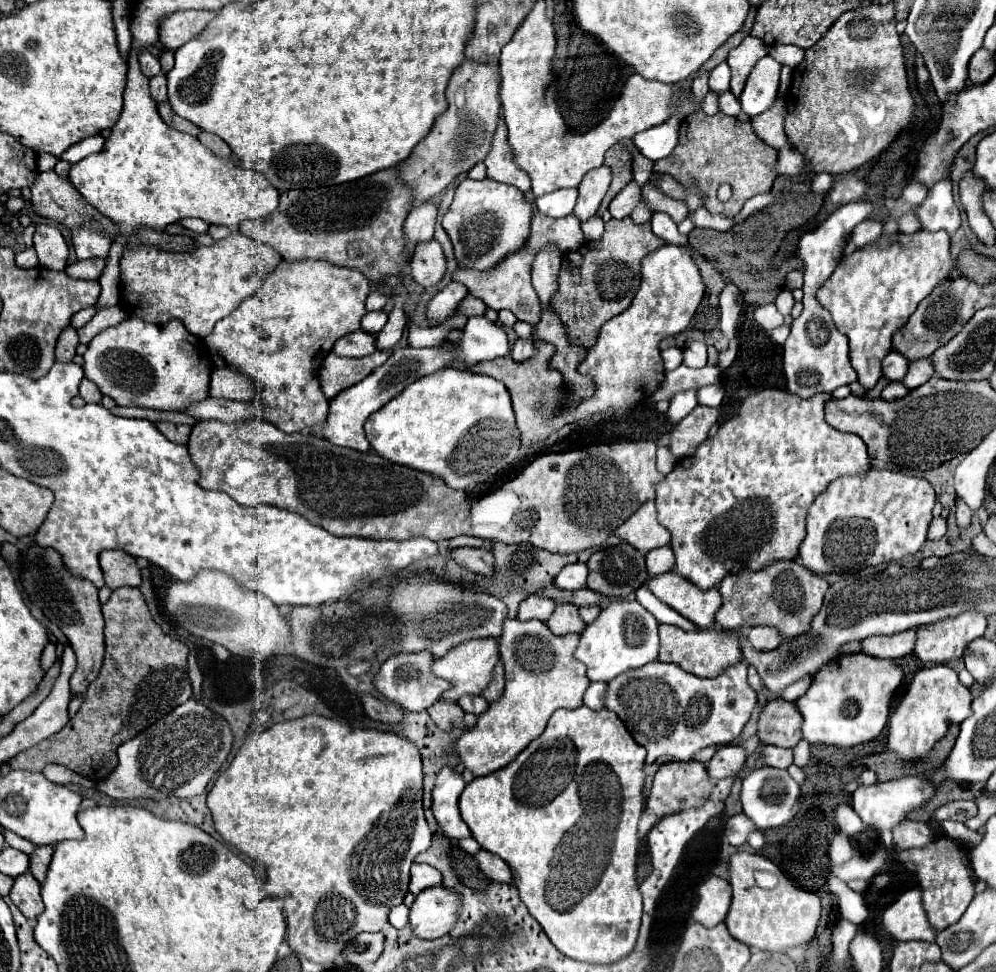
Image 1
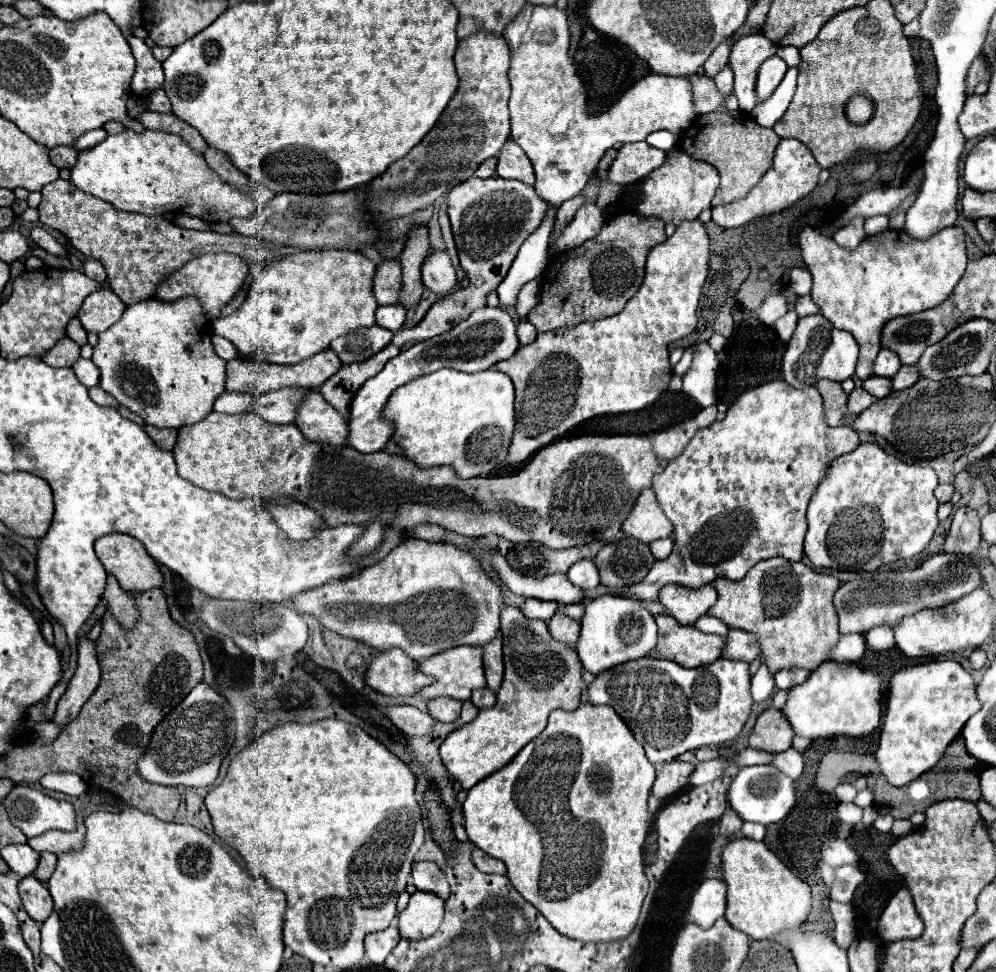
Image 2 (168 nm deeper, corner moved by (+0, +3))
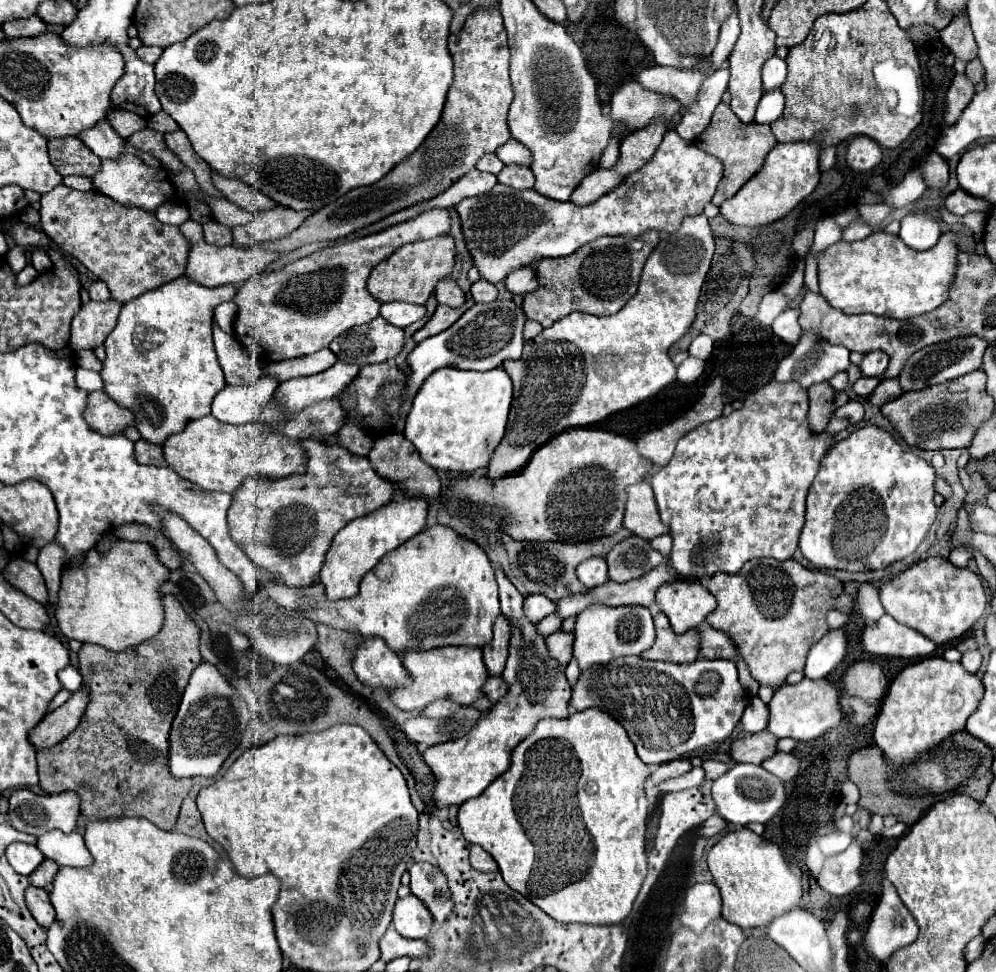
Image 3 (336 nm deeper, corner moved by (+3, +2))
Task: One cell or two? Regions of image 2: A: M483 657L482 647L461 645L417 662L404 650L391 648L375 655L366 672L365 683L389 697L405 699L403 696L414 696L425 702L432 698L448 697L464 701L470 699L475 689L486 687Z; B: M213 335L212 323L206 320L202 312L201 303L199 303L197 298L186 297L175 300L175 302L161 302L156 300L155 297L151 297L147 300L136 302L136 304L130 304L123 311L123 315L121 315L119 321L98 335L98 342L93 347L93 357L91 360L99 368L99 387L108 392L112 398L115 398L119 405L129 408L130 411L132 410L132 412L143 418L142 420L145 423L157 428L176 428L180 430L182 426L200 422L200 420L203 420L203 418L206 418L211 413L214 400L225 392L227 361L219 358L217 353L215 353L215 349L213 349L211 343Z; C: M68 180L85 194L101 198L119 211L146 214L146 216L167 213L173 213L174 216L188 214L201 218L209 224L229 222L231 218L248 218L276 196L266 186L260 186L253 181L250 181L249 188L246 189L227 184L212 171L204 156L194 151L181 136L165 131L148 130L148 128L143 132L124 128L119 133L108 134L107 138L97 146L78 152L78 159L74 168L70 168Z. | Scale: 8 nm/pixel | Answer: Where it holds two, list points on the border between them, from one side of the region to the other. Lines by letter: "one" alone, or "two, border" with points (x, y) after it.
A: two, border (418, 662), (419, 669), (429, 674), (435, 680), (433, 683), (425, 686), (417, 696)
B: one
C: one

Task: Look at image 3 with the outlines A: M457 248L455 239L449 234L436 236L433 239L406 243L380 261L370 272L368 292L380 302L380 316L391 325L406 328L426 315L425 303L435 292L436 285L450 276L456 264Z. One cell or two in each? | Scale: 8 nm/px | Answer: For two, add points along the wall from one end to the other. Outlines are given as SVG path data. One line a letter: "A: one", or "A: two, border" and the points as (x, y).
A: two, border (381, 304), (386, 301), (395, 300), (423, 305)

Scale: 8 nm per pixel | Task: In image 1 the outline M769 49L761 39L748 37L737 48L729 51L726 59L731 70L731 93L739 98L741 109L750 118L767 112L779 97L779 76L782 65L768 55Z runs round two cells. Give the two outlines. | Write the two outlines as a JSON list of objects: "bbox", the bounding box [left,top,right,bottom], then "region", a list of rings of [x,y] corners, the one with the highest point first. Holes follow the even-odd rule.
[{"bbox":[726,37,769,97],"region":[[[748,37],[737,48],[729,51],[726,62],[731,70],[730,90],[740,97],[751,70],[769,53],[768,45],[761,39]]]},{"bbox":[739,55,781,118],"region":[[[767,55],[762,57],[747,79],[739,98],[741,109],[750,118],[767,112],[778,98],[781,63]]]}]

